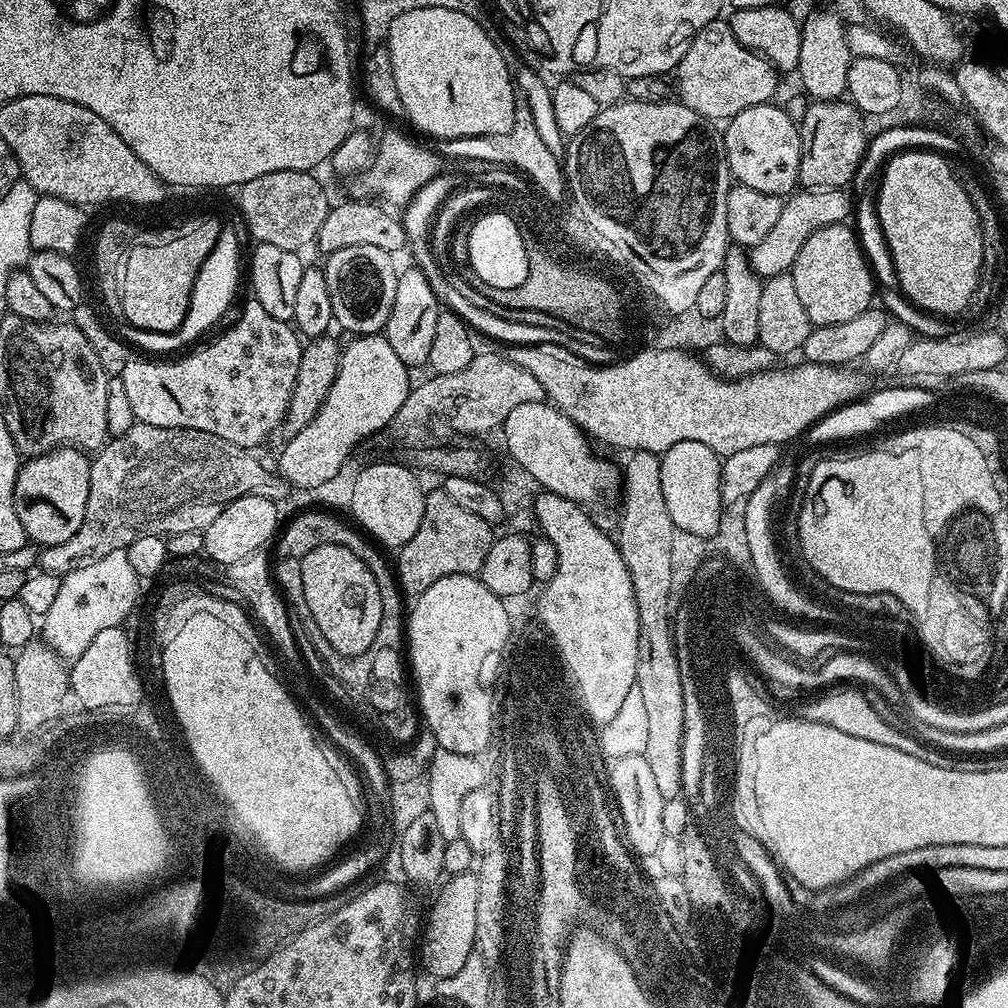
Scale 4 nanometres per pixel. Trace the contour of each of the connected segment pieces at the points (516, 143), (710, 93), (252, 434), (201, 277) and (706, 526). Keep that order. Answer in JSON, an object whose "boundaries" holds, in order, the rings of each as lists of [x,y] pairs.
{"boundaries":[[[[519,92],[510,99],[510,116],[515,121],[509,122],[508,129],[504,129],[503,133],[440,138],[435,141],[434,150],[442,158],[448,156],[450,158],[468,158],[473,162],[492,161],[499,166],[515,168],[521,173],[526,172],[530,176],[531,183],[540,186],[549,199],[565,197],[566,181],[563,165],[559,157],[556,157],[540,138],[530,108],[526,105],[525,97]]],[[[717,18],[692,39],[676,63],[675,76],[679,103],[690,106],[694,114],[702,114],[709,122],[727,122],[750,106],[769,103],[775,97],[778,72],[767,58],[738,42],[727,19]]],[[[248,298],[232,328],[226,329],[213,344],[181,360],[172,360],[169,364],[159,364],[156,358],[130,358],[119,376],[122,378],[122,386],[126,386],[130,407],[139,423],[206,430],[210,434],[218,434],[218,438],[226,438],[226,442],[234,442],[234,446],[256,450],[271,432],[273,435],[279,429],[288,415],[288,403],[298,378],[301,349],[301,337],[289,321],[274,318],[274,314],[266,314],[256,299]]],[[[225,225],[217,231],[216,244],[210,250],[210,254],[206,256],[206,260],[202,262],[198,277],[195,278],[194,290],[191,291],[191,304],[188,307],[186,318],[179,327],[172,332],[154,332],[124,324],[121,330],[118,330],[119,337],[129,345],[135,346],[136,344],[138,347],[150,351],[147,352],[150,354],[178,350],[200,337],[221,320],[236,296],[239,280],[240,240],[237,232],[232,227]]],[[[674,442],[674,446],[660,456],[660,465],[662,494],[666,497],[666,510],[670,510],[676,529],[691,535],[714,536],[724,510],[721,457],[710,450],[710,446],[702,446],[702,442]]]]}

